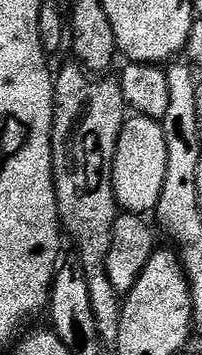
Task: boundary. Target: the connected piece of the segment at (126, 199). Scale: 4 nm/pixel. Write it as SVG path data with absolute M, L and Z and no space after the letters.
M131 115L118 136L112 166L112 186L119 209L126 214L153 213L160 202L160 190L164 190L164 174L168 174L168 142L164 142L164 130L161 123L147 116Z

